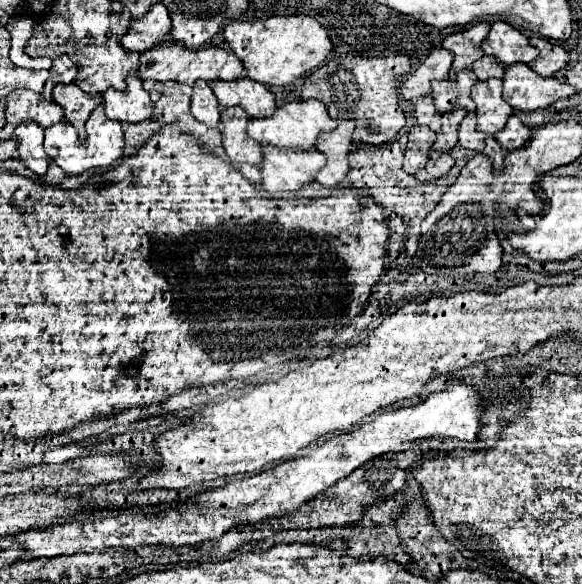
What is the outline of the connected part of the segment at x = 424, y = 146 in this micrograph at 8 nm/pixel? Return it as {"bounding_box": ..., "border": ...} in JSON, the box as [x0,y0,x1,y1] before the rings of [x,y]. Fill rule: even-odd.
{"bounding_box":[404,125,436,175],"border":[[[416,125],[410,129],[408,133],[408,147],[406,147],[406,153],[404,153],[404,171],[414,175],[416,171],[420,171],[420,167],[426,165],[428,161],[428,151],[432,149],[436,141],[436,133],[428,127],[422,127],[422,125]]]}

